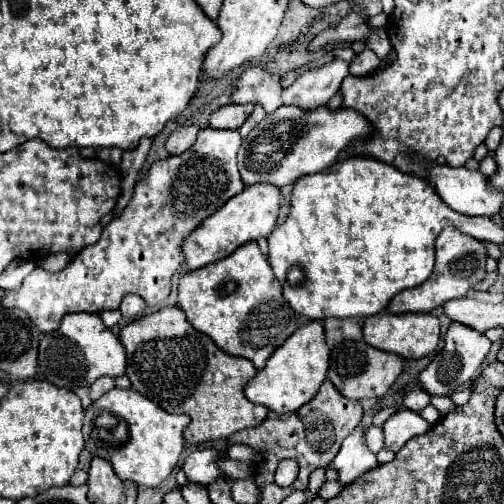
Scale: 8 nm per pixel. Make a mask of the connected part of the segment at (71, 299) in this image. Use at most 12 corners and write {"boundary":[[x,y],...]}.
{"boundary":[[201,129],[155,161],[95,245],[5,291],[51,333],[65,313],[163,303],[181,239],[245,185],[241,135]]}

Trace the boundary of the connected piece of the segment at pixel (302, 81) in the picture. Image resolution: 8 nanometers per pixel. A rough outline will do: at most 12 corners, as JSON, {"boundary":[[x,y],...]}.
{"boundary":[[333,59],[283,91],[283,105],[325,105],[349,75]]}

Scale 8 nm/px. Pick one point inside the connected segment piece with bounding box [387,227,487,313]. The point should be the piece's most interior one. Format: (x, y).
(459, 259)

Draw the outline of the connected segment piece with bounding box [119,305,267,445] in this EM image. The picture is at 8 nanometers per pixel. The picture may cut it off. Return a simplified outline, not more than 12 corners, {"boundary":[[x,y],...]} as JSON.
{"boundary":[[177,305],[131,321],[131,387],[185,413],[187,443],[265,419],[253,363],[221,351]]}

